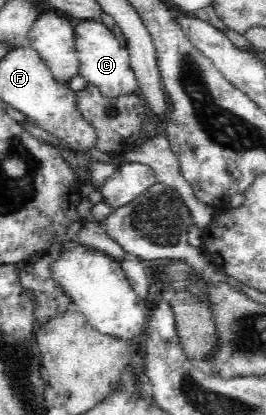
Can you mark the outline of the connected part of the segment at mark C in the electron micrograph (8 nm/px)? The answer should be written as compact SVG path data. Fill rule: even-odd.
M91 19L74 22L75 51L80 62L80 74L103 96L127 96L139 93L136 72L132 69L130 54L119 32L110 30L103 22Z

